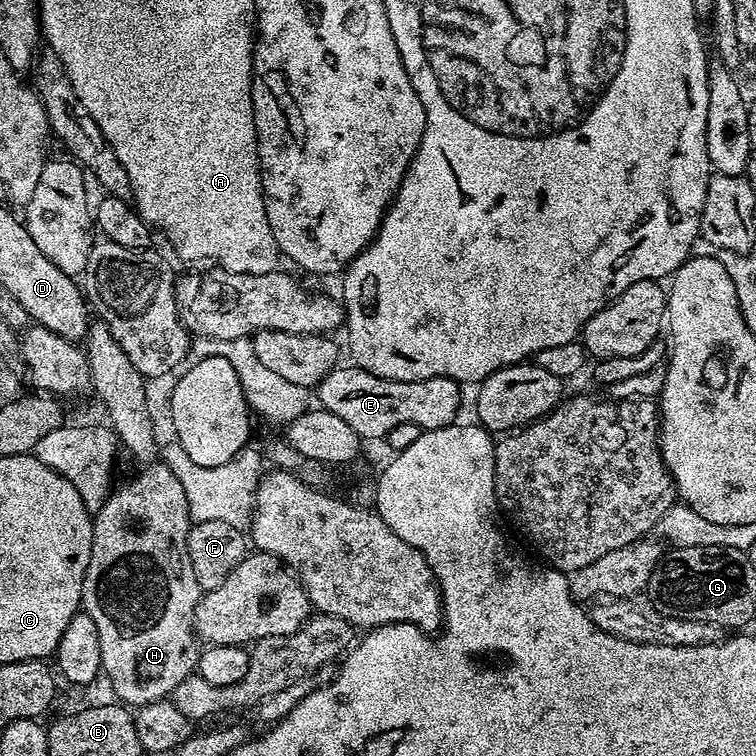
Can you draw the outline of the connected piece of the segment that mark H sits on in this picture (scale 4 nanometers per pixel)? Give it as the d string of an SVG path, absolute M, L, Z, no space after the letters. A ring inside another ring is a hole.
M163 462L148 464L133 480L128 480L108 497L92 522L90 566L82 582L82 611L98 626L98 646L102 646L103 675L108 675L112 692L125 706L141 706L167 700L183 680L197 671L201 645L194 631L196 607L202 590L190 566L188 532L194 523L188 515L186 490Z

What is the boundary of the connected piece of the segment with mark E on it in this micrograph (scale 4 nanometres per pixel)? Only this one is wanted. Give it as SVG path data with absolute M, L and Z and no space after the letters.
M337 366L318 386L319 407L330 414L338 414L342 422L359 434L361 441L383 441L394 430L394 426L413 424L422 430L444 428L453 423L460 412L461 385L446 378L426 378L414 382L383 380L370 374L365 368Z

